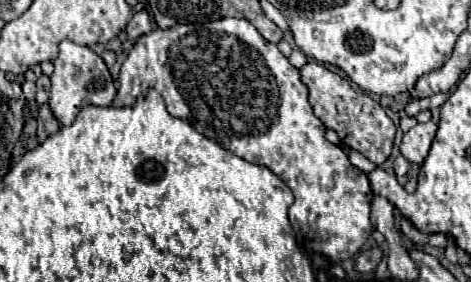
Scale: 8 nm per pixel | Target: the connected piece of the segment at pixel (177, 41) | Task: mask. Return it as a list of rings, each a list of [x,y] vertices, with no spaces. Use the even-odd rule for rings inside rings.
[[[222,18],[222,20],[214,20],[214,22],[208,22],[208,24],[202,24],[202,26],[190,26],[190,24],[178,24],[178,26],[172,26],[172,28],[166,28],[166,30],[160,30],[160,38],[156,38],[156,48],[152,48],[152,40],[150,40],[150,34],[142,36],[138,43],[135,43],[133,48],[127,55],[126,62],[122,64],[120,69],[120,75],[117,82],[117,94],[115,98],[115,106],[125,107],[125,106],[134,106],[136,100],[142,96],[142,88],[146,86],[156,86],[156,78],[158,78],[158,66],[160,66],[160,72],[164,68],[164,102],[166,102],[166,108],[172,116],[180,118],[180,120],[186,120],[188,124],[192,124],[200,134],[204,134],[206,138],[212,138],[216,140],[218,144],[222,144],[226,150],[230,150],[232,154],[252,162],[252,164],[260,164],[260,166],[266,166],[270,168],[284,184],[288,184],[288,188],[294,192],[294,204],[288,208],[288,216],[290,216],[290,224],[294,228],[294,234],[296,234],[296,240],[300,244],[300,248],[310,248],[314,252],[320,252],[324,256],[328,256],[332,262],[342,262],[342,260],[348,260],[352,258],[362,246],[364,242],[368,240],[370,232],[372,232],[372,224],[370,224],[370,202],[372,202],[372,188],[370,188],[370,182],[368,182],[368,176],[358,170],[356,166],[350,164],[346,152],[340,148],[340,146],[334,146],[332,142],[326,140],[324,136],[324,126],[322,122],[314,116],[312,112],[312,106],[308,102],[308,86],[302,82],[300,78],[300,70],[294,68],[288,58],[278,50],[276,44],[264,40],[264,36],[244,18]]]

